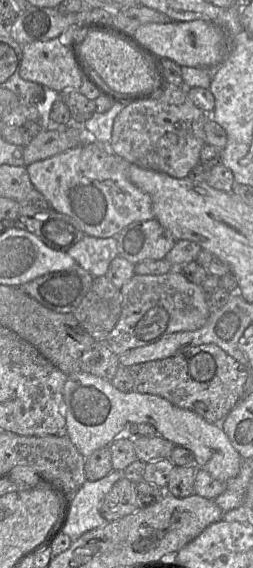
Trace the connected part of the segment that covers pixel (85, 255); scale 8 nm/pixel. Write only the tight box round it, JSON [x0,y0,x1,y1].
[68,235,118,278]

